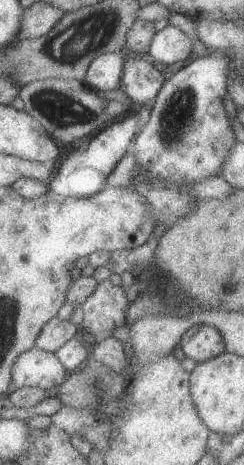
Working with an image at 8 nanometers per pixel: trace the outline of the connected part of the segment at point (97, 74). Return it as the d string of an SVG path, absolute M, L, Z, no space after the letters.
M120 52L100 55L92 61L85 82L99 91L119 89L126 63L121 56Z

